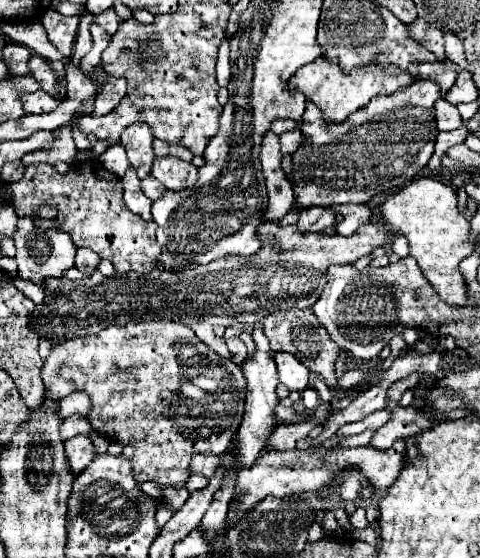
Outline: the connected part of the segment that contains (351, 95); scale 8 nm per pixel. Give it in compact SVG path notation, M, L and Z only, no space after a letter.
M320 56L318 60L302 66L290 80L290 88L304 92L308 100L312 100L324 114L328 122L342 122L352 112L364 108L370 98L380 94L392 94L402 86L408 86L412 82L412 76L408 72L402 72L402 78L392 78L394 74L400 74L398 68L380 68L378 64L368 64L362 68L352 68L348 74L342 72L338 66L338 60L328 60L326 56Z

